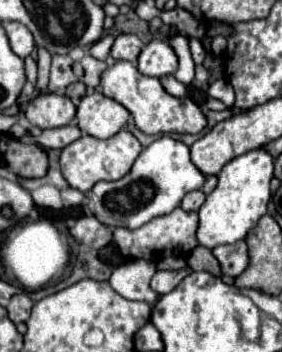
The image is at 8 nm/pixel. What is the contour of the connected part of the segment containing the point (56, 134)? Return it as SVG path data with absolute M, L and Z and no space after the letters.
M72 122L72 124L66 124L66 126L60 126L60 128L52 128L52 130L42 130L40 134L34 136L34 142L40 144L42 148L58 148L62 150L64 146L72 144L74 140L78 140L82 136L80 128Z

